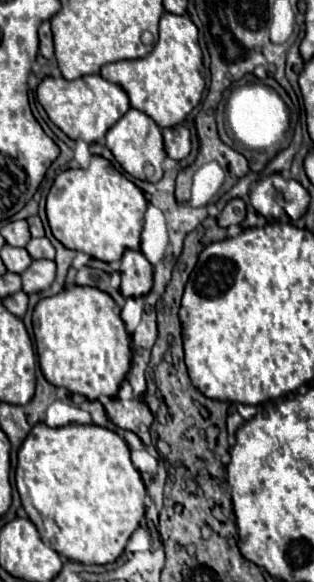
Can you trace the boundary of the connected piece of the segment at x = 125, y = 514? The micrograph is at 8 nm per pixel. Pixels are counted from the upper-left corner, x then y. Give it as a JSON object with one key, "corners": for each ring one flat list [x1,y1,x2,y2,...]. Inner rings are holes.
{"corners":[[39,422,21,444,17,458,17,490,27,516,37,526,45,544,69,560,83,564,107,564,123,554,129,536,145,514,145,482,129,458,127,442,119,434,97,424,67,424,51,428,45,422]]}

